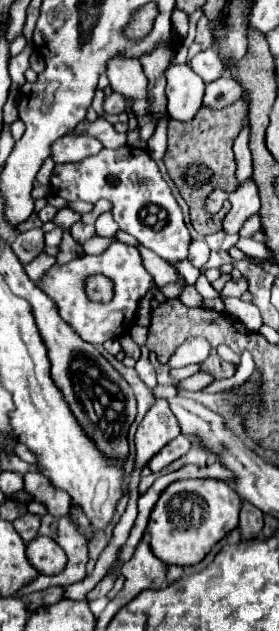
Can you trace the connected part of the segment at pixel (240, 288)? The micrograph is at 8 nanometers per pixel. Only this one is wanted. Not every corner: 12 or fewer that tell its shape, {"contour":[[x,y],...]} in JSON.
{"contour":[[246,277],[228,281],[221,290],[223,298],[241,298],[247,291]]}

